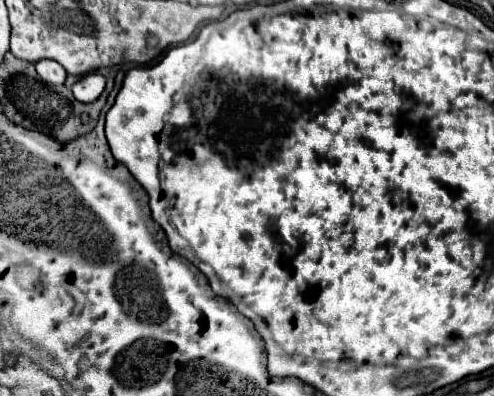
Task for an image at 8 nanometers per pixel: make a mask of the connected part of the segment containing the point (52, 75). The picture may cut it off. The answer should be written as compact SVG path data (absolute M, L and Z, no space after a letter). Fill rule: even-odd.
M39 60L35 62L35 68L39 72L39 76L43 76L43 80L47 80L49 84L63 84L65 82L65 68L61 64L57 64L55 60Z

